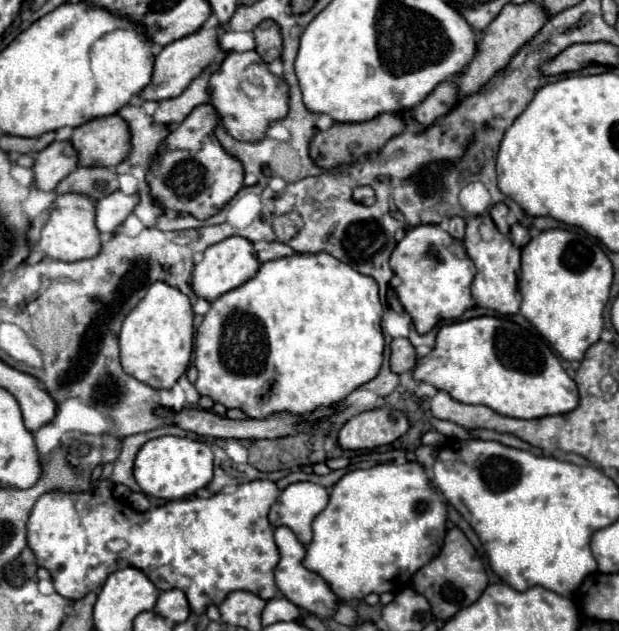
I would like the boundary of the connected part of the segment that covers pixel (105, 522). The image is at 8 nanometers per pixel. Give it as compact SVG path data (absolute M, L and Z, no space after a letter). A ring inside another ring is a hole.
M101 480L95 488L85 492L47 492L43 494L29 514L27 520L27 544L37 558L37 566L47 568L55 590L67 600L79 600L85 594L99 590L107 576L119 568L133 566L143 570L159 590L179 588L185 592L191 612L203 614L209 604L221 604L229 592L245 590L271 600L277 596L277 586L273 580L273 568L277 566L279 552L273 540L273 526L267 520L271 504L279 496L279 488L271 480L253 480L237 486L235 494L213 494L210 498L191 496L189 500L169 500L147 512L135 512L129 504L123 504L113 494L115 484L111 480ZM113 538L127 540L127 550L109 552L107 542Z

